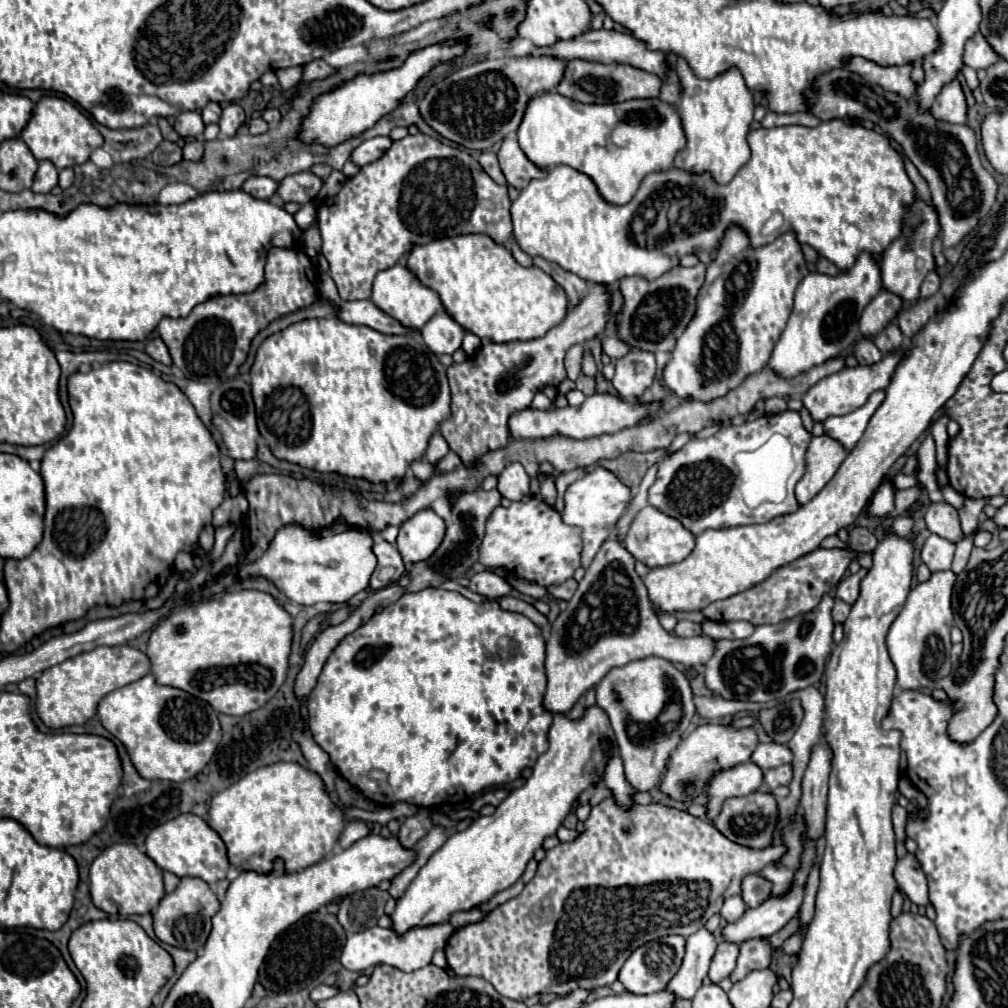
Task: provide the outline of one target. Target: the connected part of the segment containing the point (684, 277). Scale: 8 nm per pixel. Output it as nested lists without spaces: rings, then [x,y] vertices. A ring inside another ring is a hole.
[[[697,264],[693,268],[675,266],[653,282],[645,278],[623,278],[619,282],[619,290],[623,294],[623,308],[617,312],[617,336],[627,346],[647,352],[671,352],[675,346],[675,338],[683,334],[687,322],[695,314],[695,294],[703,284],[705,264]]]

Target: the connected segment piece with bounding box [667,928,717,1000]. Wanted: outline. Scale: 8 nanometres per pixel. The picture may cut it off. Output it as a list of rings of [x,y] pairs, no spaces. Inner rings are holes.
[[[705,928],[691,934],[687,938],[683,964],[667,984],[667,992],[671,992],[677,1000],[691,1000],[709,972],[711,960],[715,956],[715,948],[717,948],[717,940]]]

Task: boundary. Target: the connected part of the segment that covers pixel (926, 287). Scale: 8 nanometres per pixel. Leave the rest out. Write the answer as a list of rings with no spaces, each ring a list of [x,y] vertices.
[[[929,272],[927,278],[925,278],[923,284],[921,284],[921,298],[929,298],[929,296],[933,296],[933,294],[939,290],[939,286],[941,286],[939,276],[937,276],[935,272]]]

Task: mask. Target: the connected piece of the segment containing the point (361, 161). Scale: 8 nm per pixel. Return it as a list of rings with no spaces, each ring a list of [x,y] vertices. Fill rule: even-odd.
[[[379,136],[379,138],[371,138],[371,140],[365,140],[359,148],[353,150],[351,154],[351,160],[357,164],[357,166],[365,166],[365,164],[371,164],[375,160],[379,160],[389,148],[391,148],[393,140],[389,136]]]

